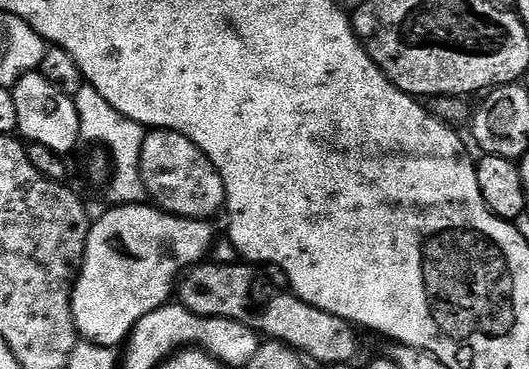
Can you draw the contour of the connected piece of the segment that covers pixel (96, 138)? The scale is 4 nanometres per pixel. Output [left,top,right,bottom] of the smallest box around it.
[73,86,148,206]

